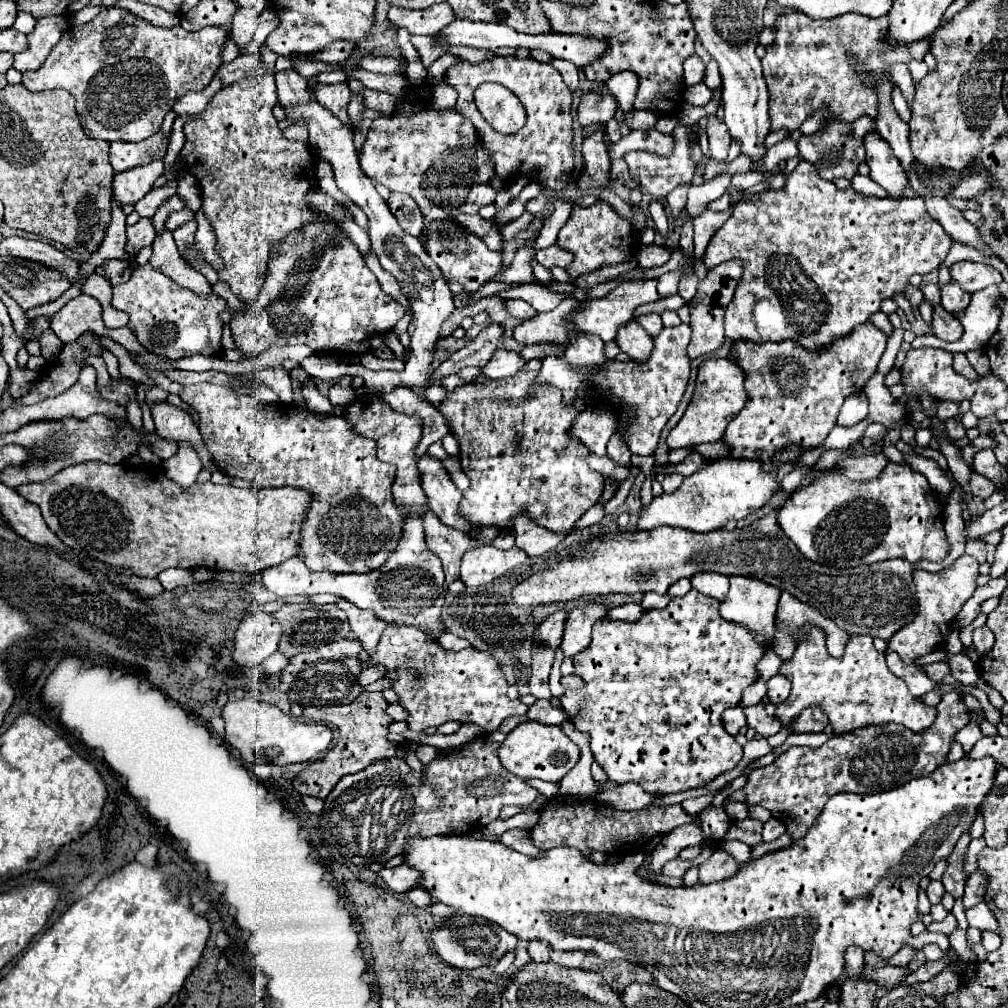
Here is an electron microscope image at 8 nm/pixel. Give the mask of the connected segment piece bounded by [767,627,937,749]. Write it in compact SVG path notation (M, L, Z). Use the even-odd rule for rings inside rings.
M819 627L811 629L809 641L805 645L799 645L795 655L789 661L783 661L781 675L791 679L791 695L777 705L777 719L783 723L781 733L769 737L769 745L777 749L789 735L787 725L793 717L801 713L805 707L821 707L835 733L845 733L849 729L857 729L863 725L887 725L887 723L899 723L905 725L911 731L923 731L935 721L935 707L925 707L921 699L913 697L905 685L905 681L897 675L893 675L885 665L885 655L879 653L873 647L871 637L855 635L847 641L845 653L841 659L835 659L825 649L825 633Z

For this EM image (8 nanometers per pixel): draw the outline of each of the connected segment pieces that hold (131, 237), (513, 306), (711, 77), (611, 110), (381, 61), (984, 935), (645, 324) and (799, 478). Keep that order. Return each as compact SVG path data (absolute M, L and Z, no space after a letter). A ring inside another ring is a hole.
M143 217L143 219L139 219L137 225L127 227L127 247L129 247L129 251L137 253L141 247L151 245L153 239L155 239L155 227L153 227L153 221L149 217Z
M509 299L507 309L511 311L511 315L515 315L519 319L531 319L537 315L537 311L529 303L525 303L523 299Z
M710 61L706 65L704 82L711 89L714 89L715 79L721 79L717 61Z
M587 91L581 95L577 119L585 127L589 123L607 123L617 111L617 99L611 93Z
M363 55L359 57L359 65L373 73L401 73L403 61L393 57L381 57L381 55Z
M981 931L981 943L987 951L995 951L999 947L999 935L993 931Z
M647 313L647 315L641 315L641 317L637 319L637 323L639 323L651 337L655 337L655 335L663 329L661 315L659 315L659 313Z
M795 469L793 473L789 473L781 483L783 483L783 493L793 493L801 483L803 483L803 475L805 475L805 471L803 469Z

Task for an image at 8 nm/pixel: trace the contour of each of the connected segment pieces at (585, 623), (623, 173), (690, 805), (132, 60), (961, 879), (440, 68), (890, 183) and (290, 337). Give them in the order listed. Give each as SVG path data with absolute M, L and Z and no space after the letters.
M583 603L577 605L567 621L565 621L565 633L563 633L563 653L565 657L573 657L577 653L581 653L583 649L587 649L591 642L591 627L595 625L597 619L605 617L609 611L609 605L605 603Z
M657 129L631 131L629 135L613 145L609 153L611 175L624 180L632 187L636 187L637 183L631 179L624 156L629 151L635 151L635 149L641 149L641 151L647 151L647 153L655 153L655 155L661 155L661 157L669 157L673 153L673 135L659 133Z
M709 793L709 795L703 795L703 797L697 797L697 799L687 799L681 803L681 807L685 807L687 813L691 815L697 815L699 811L703 811L707 805L711 805L715 799L715 793Z
M103 7L101 13L85 25L73 25L71 33L63 33L61 41L51 49L41 69L25 71L23 85L33 91L65 89L77 101L77 115L83 131L93 139L105 141L143 141L155 135L163 117L173 103L191 89L203 89L213 79L217 65L221 65L221 49L225 43L225 29L205 27L201 31L185 31L181 25L171 29L155 27L149 21L135 17L127 9Z
M965 831L961 835L961 839L957 841L957 845L955 845L953 853L949 855L949 859L945 859L947 869L945 869L943 877L941 877L941 883L943 883L945 891L949 891L955 899L963 897L963 887L965 887L965 879L967 879L965 873L963 873L963 859L965 859L969 841L971 841L971 835L969 835L969 831Z
M443 55L439 57L427 71L429 71L429 77L431 79L443 79L445 77L445 71L451 67L451 65L457 65L461 59L459 57L451 57L451 55Z
M875 131L865 135L865 151L867 151L867 165L871 169L869 177L879 183L883 189L889 191L891 199L901 199L903 189L909 185L901 163L897 161L893 149L889 149L889 143L881 139Z
M329 217L315 221L309 229L301 227L291 233L283 243L271 245L271 255L267 263L267 279L253 303L241 301L241 309L231 317L231 333L235 339L237 349L245 351L249 359L257 357L261 351L269 347L283 347L283 345L307 345L313 351L343 351L343 347L351 343L361 343L377 333L391 331L399 319L405 317L405 309L387 293L381 291L377 277L367 269L357 245L343 237L337 239L333 229L329 227Z

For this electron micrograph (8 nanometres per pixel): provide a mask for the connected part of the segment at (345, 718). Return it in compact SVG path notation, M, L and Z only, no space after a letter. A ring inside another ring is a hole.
M363 691L349 705L325 705L325 707L309 705L309 707L305 707L303 717L307 721L321 721L321 723L329 723L329 725L337 727L339 739L337 739L335 747L329 749L323 759L311 763L307 769L301 771L301 775L293 781L293 787L301 795L325 799L329 795L329 789L333 789L333 785L337 785L337 781L345 775L359 773L359 771L367 769L369 765L391 759L391 757L399 757L405 761L405 753L407 753L405 747L399 747L387 739L389 725L393 723L393 719L387 713L387 707L389 707L389 703L383 697L383 693L369 693L369 691Z

